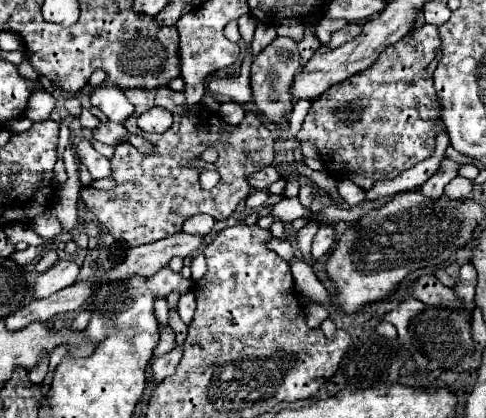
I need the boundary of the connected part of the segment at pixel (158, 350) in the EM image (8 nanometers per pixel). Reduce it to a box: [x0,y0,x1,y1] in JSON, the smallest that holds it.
[153,325,175,357]

